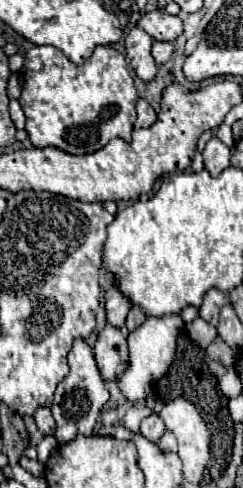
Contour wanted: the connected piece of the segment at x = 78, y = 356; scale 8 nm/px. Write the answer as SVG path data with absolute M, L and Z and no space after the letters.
M74 340L74 346L68 354L68 364L70 364L70 374L58 384L54 402L52 402L52 416L56 420L56 440L58 444L66 444L74 440L76 434L92 436L96 418L102 410L102 406L108 402L108 390L104 386L104 380L100 376L100 370L94 362L92 348L84 340Z

